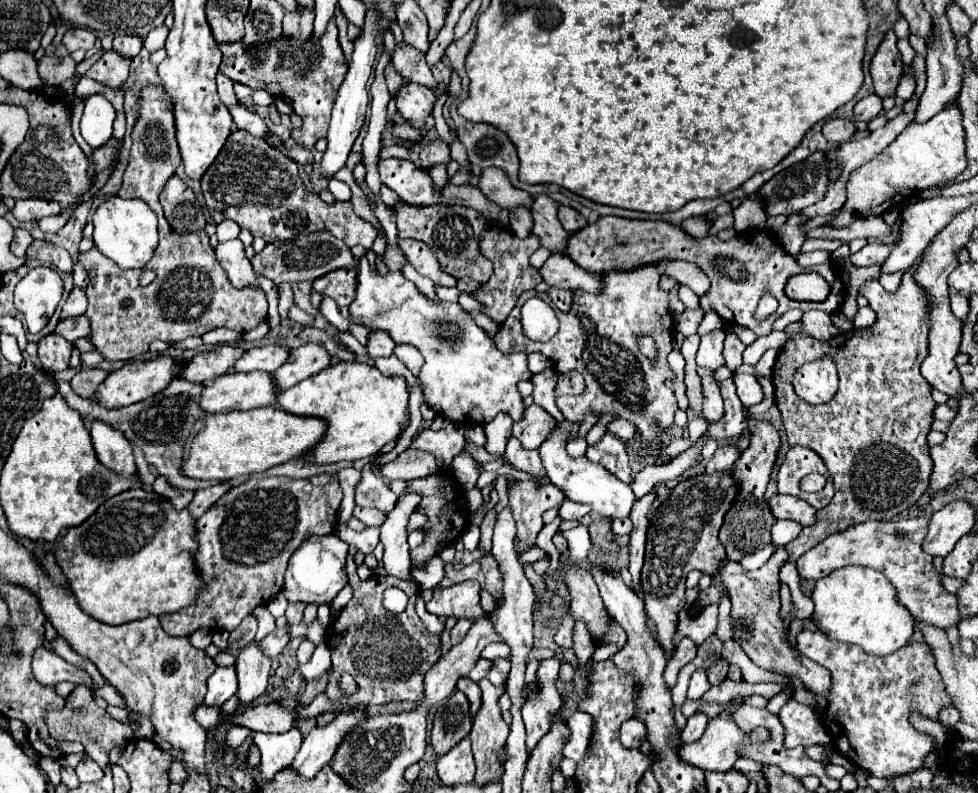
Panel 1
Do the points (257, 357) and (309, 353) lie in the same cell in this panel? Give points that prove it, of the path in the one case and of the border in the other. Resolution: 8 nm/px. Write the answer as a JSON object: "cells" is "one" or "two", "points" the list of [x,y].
{"cells":"two","points":[[272,373],[276,373],[276,370],[286,363],[286,360],[291,356],[291,350]]}

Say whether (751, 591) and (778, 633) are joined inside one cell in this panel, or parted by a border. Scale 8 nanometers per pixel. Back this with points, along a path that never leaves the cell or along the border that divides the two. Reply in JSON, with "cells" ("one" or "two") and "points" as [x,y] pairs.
{"cells":"one","points":[[759,598],[762,620]]}

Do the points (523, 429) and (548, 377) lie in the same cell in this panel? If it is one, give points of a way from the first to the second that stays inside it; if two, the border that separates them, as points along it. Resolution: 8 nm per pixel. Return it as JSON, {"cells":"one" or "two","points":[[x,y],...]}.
{"cells":"two","points":[[534,404],[537,404],[538,406],[540,406],[540,408],[543,408],[546,412],[549,412],[557,420],[557,423]]}

